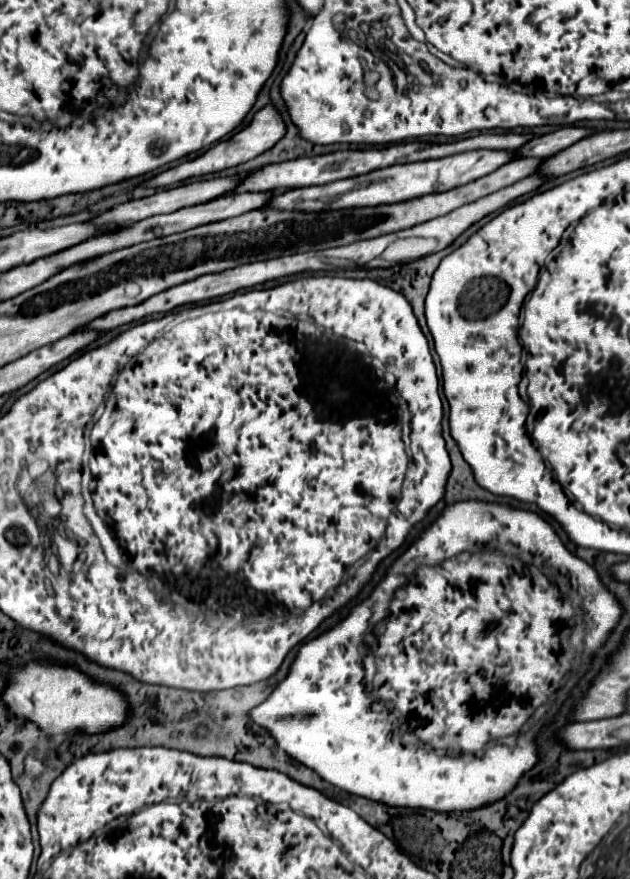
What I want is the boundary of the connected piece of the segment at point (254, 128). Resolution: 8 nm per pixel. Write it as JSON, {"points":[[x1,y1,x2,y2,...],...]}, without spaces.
{"points":[[272,104,264,106,262,110,258,110,252,118,252,122,242,128,240,132,232,134,228,140,222,140,218,142,216,146,212,146,208,152,196,156,194,160,188,160,188,162,182,162,180,166,176,168,170,168,170,170,164,170,160,174,156,174,154,178,142,182,142,186,146,188,166,188,166,186,172,186,172,184,178,184,182,180,188,180,188,178,196,178,196,176,206,176,206,174,212,174,212,172,220,172,220,170,226,170,226,168,232,168,232,166,238,166,242,162,248,162,256,156,260,156,262,152,270,150,282,136,284,136,286,128,284,128,284,122,282,118,278,116,278,112,274,110]]}

